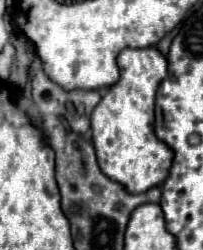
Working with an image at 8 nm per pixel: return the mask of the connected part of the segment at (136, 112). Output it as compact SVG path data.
M125 48L117 58L117 66L121 70L119 82L113 84L105 92L105 96L101 98L101 102L95 106L95 110L91 114L93 146L95 146L97 162L103 170L103 174L107 178L111 178L113 182L123 184L125 190L129 190L129 194L139 194L139 192L145 192L149 188L163 184L163 180L169 174L171 162L173 162L171 148L155 136L155 112L153 112L155 92L157 92L157 86L161 84L161 80L167 78L168 63L166 57L157 48Z

